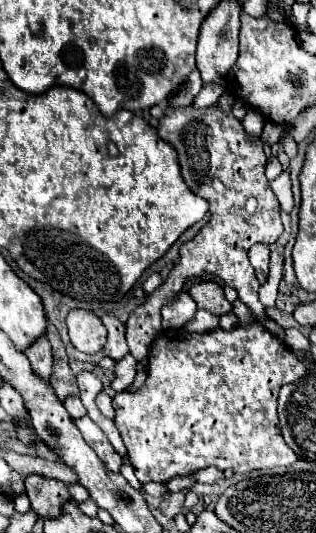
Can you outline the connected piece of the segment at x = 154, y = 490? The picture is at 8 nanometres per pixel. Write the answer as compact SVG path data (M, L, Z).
M149 482L142 484L142 491L146 496L161 498L169 494L168 490L163 484Z

